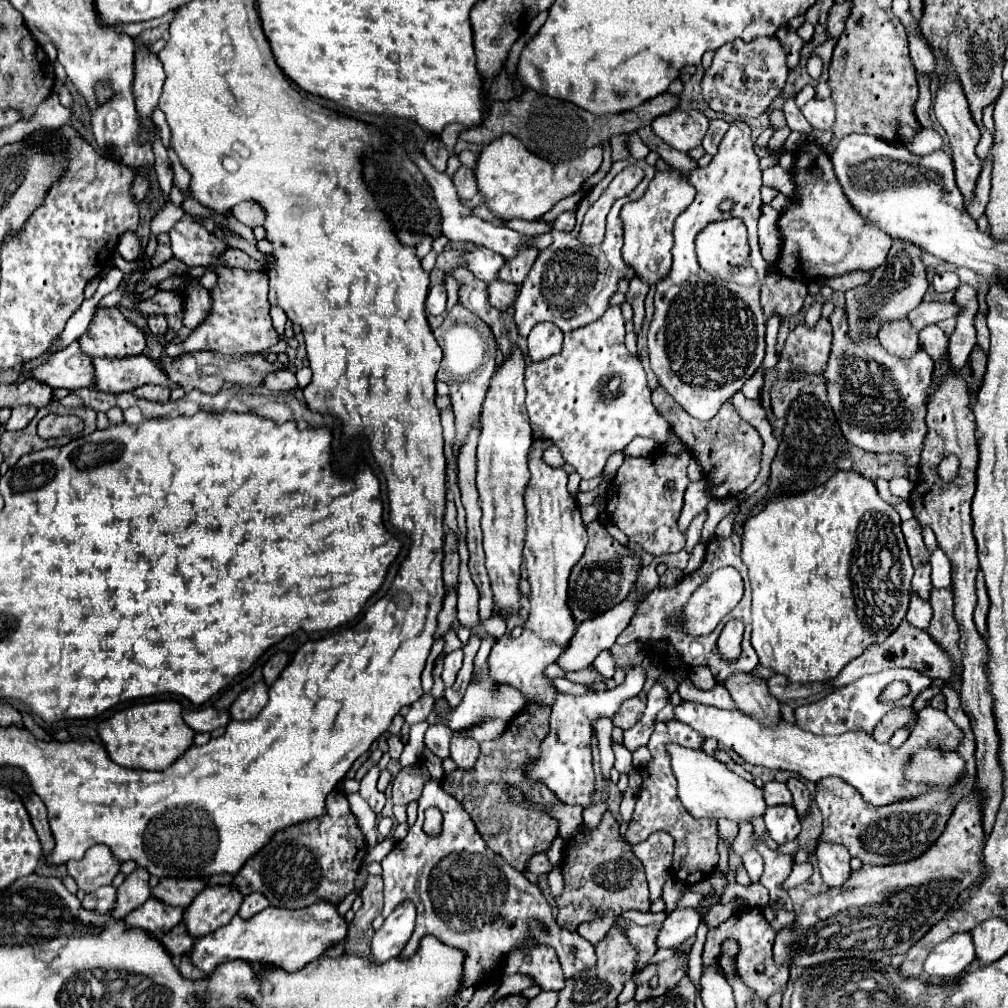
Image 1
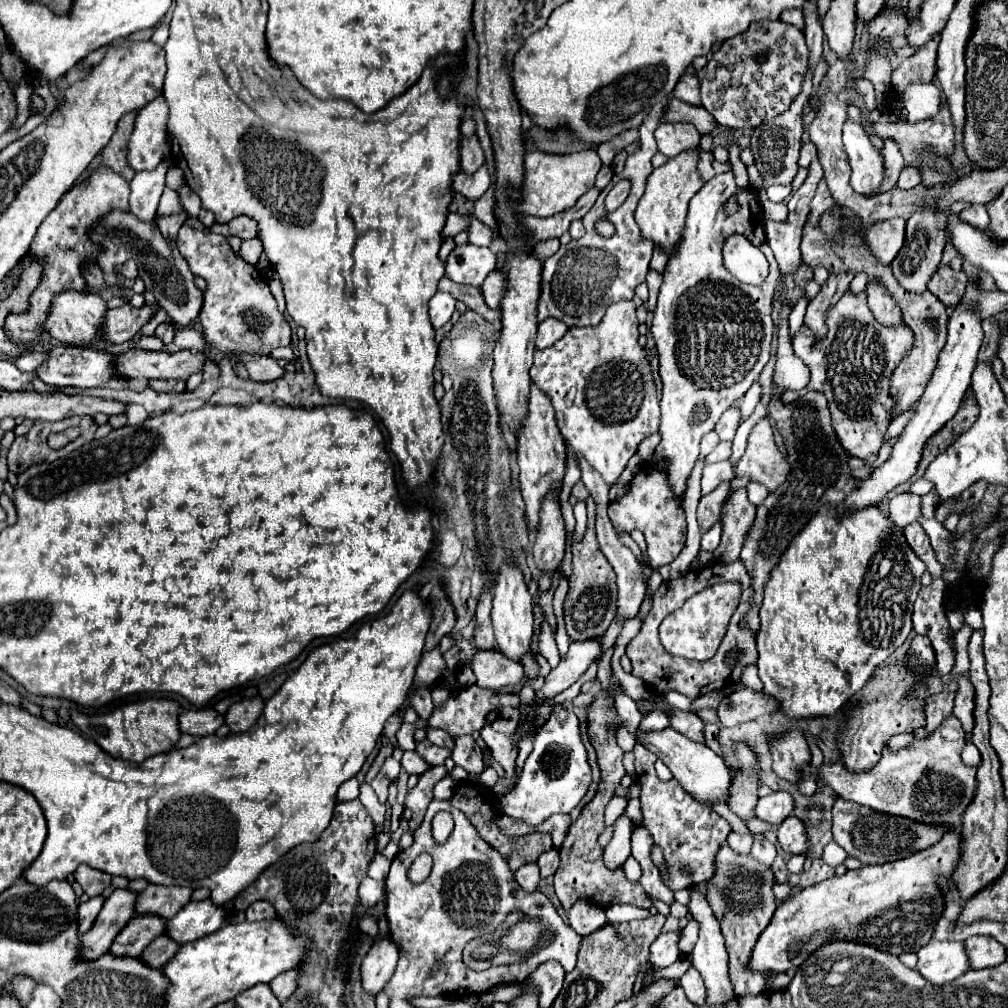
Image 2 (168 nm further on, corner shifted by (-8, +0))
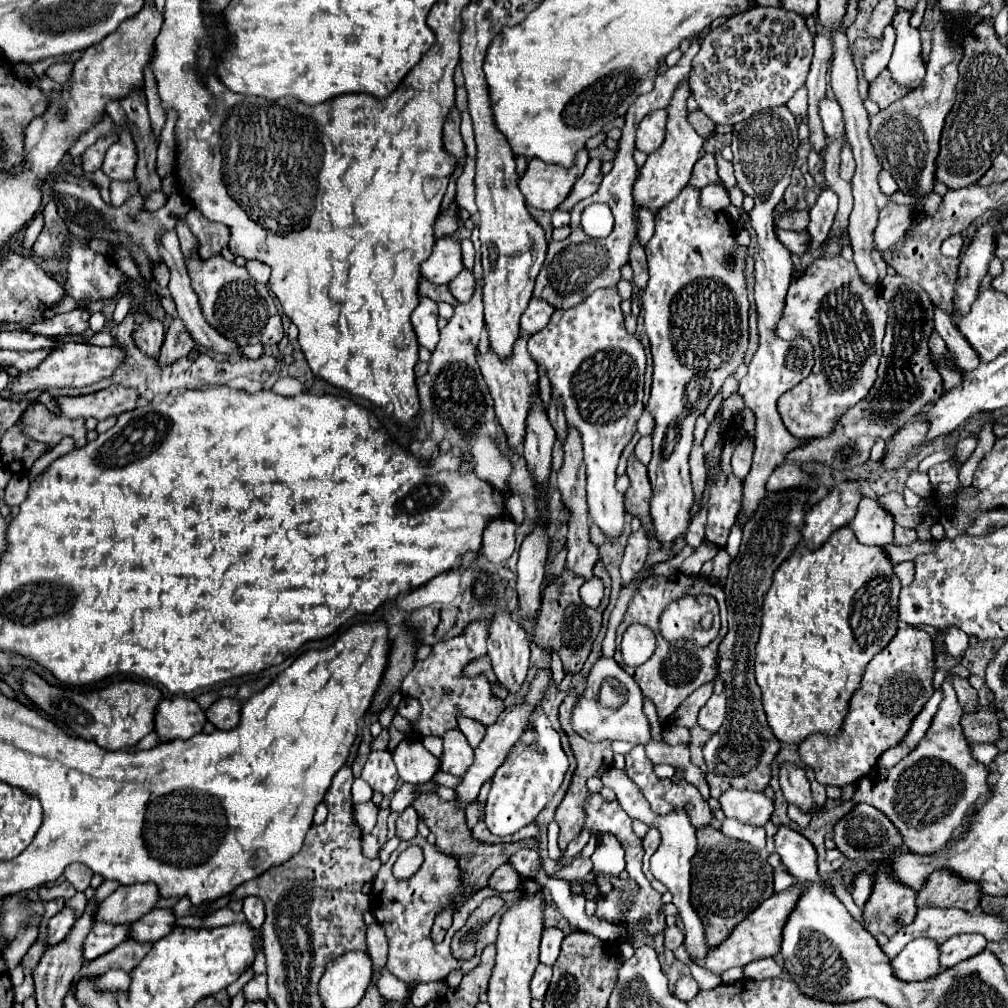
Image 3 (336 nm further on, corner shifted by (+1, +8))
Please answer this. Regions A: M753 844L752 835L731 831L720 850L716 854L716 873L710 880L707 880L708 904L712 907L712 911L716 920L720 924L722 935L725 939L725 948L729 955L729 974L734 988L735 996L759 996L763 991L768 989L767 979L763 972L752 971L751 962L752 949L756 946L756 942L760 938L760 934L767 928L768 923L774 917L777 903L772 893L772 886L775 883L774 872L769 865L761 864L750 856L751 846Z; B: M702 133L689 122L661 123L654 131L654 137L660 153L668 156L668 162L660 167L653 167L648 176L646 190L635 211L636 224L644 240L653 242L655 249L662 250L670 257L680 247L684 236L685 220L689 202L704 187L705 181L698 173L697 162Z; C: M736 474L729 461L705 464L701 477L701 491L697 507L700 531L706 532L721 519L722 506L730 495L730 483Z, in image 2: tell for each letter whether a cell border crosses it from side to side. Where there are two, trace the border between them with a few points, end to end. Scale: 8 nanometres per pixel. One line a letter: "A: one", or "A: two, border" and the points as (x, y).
A: two, border (725, 840), (738, 853), (749, 855)
B: two, border (698, 148), (685, 149), (669, 159)
C: two, border (729, 483), (721, 482), (712, 491), (702, 495)

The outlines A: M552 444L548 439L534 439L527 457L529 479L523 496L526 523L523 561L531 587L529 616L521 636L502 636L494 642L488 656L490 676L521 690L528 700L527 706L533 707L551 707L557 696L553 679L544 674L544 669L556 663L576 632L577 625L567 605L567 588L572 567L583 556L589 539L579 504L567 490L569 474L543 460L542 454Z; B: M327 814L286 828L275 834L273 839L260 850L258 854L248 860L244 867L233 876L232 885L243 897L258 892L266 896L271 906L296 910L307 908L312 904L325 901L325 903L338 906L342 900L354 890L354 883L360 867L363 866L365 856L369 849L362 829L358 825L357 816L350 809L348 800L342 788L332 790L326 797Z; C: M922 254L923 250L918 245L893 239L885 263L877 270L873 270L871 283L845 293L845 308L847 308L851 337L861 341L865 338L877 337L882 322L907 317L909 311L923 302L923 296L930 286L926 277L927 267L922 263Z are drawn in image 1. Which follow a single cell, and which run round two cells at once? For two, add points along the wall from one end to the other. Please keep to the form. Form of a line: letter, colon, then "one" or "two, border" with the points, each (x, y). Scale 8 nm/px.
A: one
B: one
C: one

